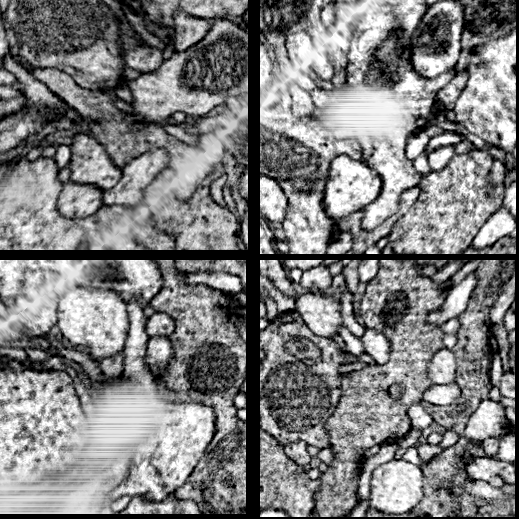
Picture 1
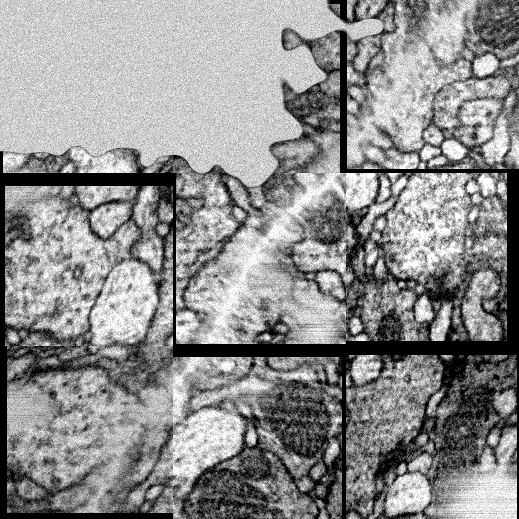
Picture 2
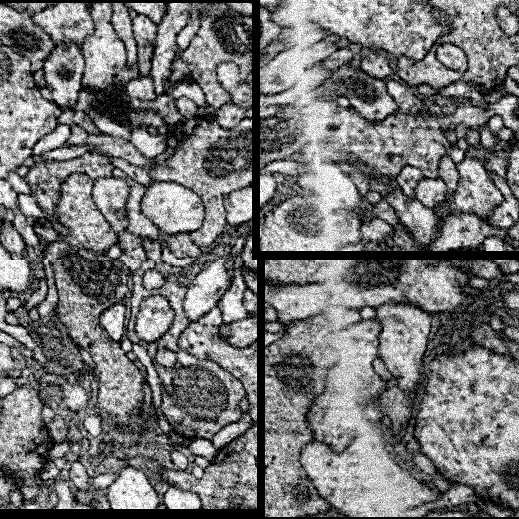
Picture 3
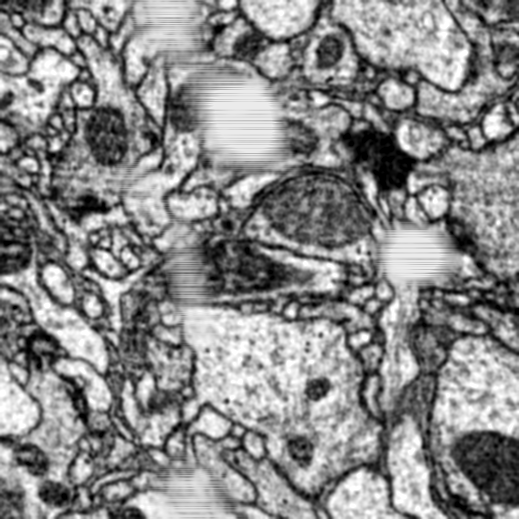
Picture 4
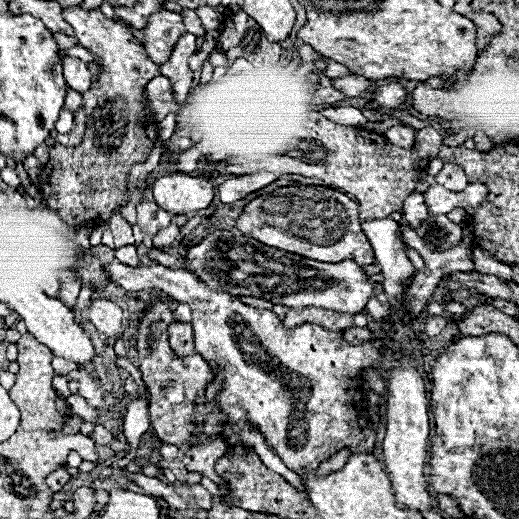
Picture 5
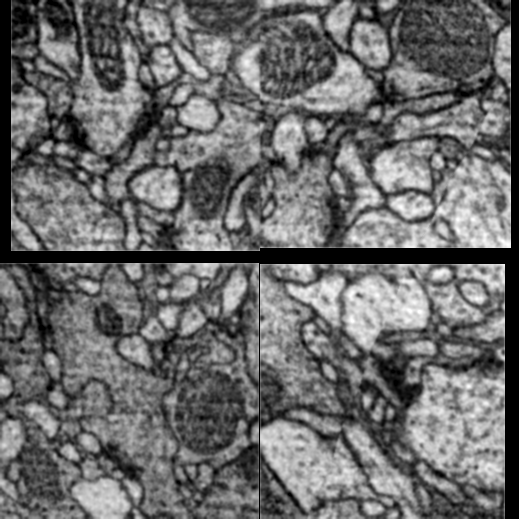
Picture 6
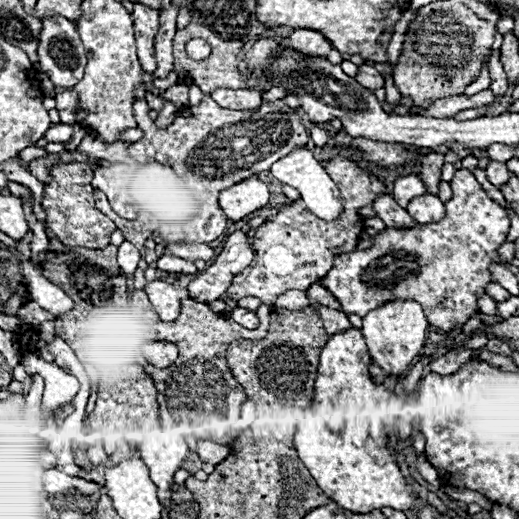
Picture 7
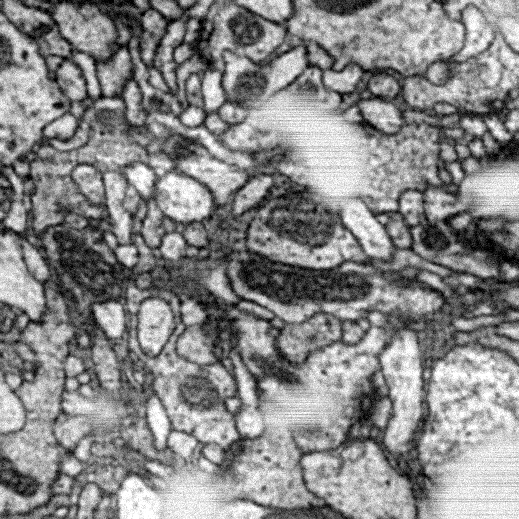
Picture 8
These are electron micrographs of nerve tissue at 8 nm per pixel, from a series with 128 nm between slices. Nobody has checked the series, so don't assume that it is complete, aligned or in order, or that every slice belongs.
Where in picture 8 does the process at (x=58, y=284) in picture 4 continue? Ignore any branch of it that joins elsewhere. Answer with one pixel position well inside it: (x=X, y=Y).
(x=37, y=266)

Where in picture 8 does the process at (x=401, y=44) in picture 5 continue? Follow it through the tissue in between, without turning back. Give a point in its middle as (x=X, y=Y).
(x=397, y=25)

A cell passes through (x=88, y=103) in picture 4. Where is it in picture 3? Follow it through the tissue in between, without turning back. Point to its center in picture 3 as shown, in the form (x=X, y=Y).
(x=64, y=69)

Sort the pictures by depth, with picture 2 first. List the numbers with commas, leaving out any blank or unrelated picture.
2, 6, 1, 7, 3, 8, 5, 4

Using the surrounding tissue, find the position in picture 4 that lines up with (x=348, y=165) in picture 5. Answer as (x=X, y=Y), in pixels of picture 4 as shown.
(x=348, y=154)

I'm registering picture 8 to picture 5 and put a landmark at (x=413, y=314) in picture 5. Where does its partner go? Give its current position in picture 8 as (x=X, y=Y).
(x=410, y=321)

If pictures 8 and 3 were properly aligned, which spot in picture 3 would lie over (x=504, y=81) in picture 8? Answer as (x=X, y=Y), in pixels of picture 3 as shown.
(x=501, y=65)

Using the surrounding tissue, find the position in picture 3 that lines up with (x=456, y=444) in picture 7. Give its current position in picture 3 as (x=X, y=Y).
(x=452, y=434)

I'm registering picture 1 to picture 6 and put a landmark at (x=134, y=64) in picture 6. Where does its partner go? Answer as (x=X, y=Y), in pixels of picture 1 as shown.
(x=356, y=60)

